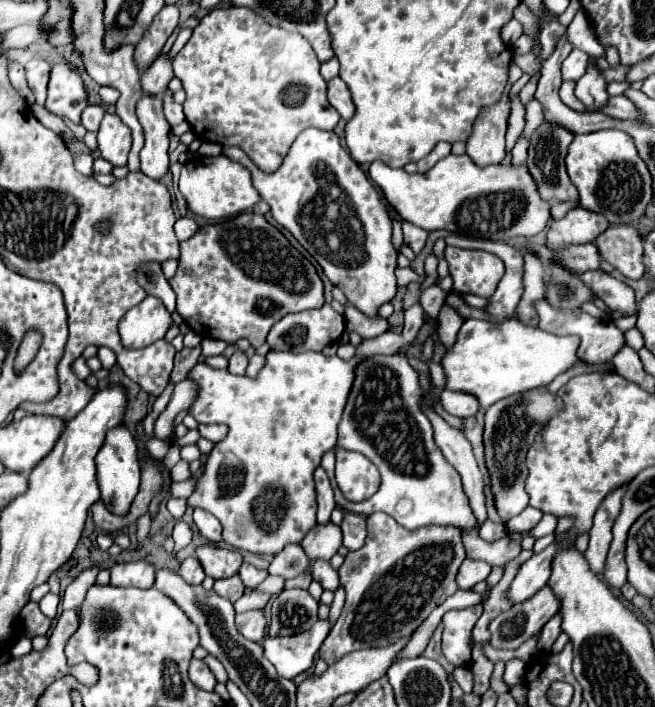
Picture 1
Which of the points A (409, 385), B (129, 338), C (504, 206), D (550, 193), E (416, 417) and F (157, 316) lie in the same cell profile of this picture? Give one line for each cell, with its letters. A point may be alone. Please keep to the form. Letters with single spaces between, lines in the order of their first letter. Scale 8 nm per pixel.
A E
B F
C
D

